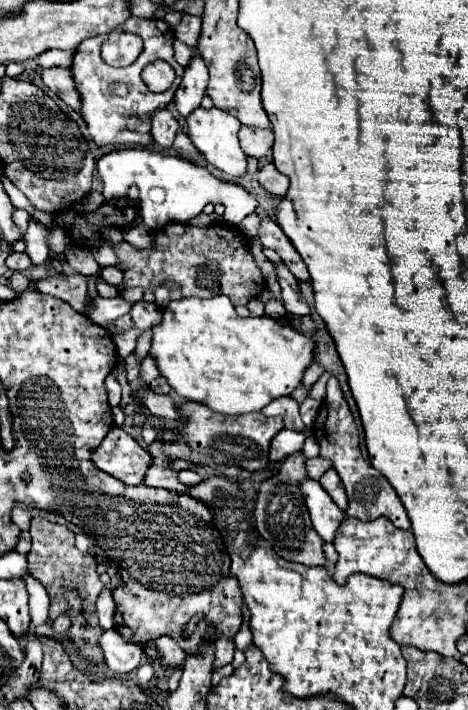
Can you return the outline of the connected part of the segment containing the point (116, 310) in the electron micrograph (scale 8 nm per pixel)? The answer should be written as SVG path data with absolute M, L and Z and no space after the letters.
M95 296L95 298L87 298L87 312L85 312L85 316L91 322L95 322L97 326L107 328L109 322L113 322L119 316L127 314L129 308L131 308L131 302L125 302L121 296L115 296L115 298Z

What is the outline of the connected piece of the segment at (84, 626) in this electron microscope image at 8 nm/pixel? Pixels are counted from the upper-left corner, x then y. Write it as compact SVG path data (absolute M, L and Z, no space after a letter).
M33 518L31 520L31 540L33 548L27 554L31 576L37 578L45 590L49 592L51 606L49 606L49 618L57 618L63 610L71 616L71 640L81 648L81 654L89 658L91 662L101 662L103 654L101 648L97 648L97 640L103 634L103 628L97 624L95 618L95 598L99 596L103 582L99 580L99 574L95 572L95 558L91 554L85 554L77 550L75 546L75 534L61 524L53 524L45 518Z

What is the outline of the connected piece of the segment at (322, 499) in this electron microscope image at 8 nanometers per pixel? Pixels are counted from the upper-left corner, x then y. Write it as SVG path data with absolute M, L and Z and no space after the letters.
M305 480L301 484L301 490L309 508L313 528L325 542L333 542L345 514L339 510L339 506L331 500L331 496L321 488L317 480Z

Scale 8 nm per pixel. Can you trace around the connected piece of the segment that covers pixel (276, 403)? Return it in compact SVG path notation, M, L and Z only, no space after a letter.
M283 396L283 398L275 398L273 402L269 402L263 410L261 410L265 416L281 416L283 422L285 422L285 428L291 428L291 430L307 430L311 432L303 420L301 420L301 414L299 414L299 404L293 396Z

